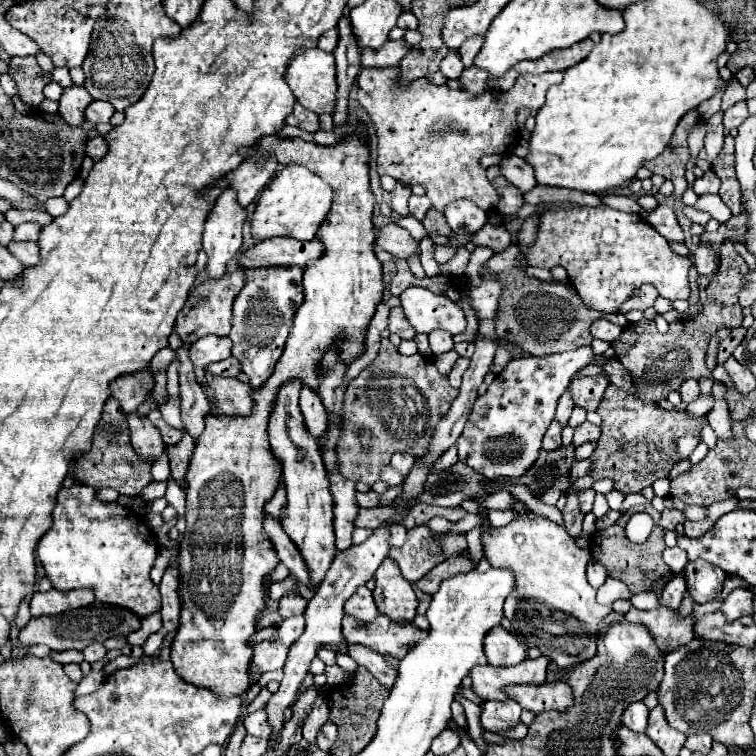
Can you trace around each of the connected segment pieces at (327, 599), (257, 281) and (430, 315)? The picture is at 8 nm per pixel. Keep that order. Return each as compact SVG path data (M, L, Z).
M385 524L383 528L377 528L377 530L373 532L373 536L367 538L363 544L351 546L351 548L347 548L347 550L335 554L333 564L331 564L327 576L325 576L323 582L319 584L319 588L317 588L315 596L311 598L311 602L307 604L307 610L305 610L305 620L307 620L307 624L305 624L303 634L295 640L295 644L293 644L291 650L289 650L287 662L285 662L285 666L283 666L285 676L283 676L283 680L281 680L281 686L279 686L279 690L271 696L271 700L269 700L267 706L265 706L265 712L267 712L267 718L269 718L269 726L271 726L271 738L269 738L269 742L273 742L273 740L279 736L279 732L281 732L281 728L283 728L283 724L285 724L283 714L285 714L285 710L289 708L289 704L295 700L295 696L297 696L297 692L299 692L299 688L301 688L301 684L303 684L303 680L305 680L305 676L307 676L307 672L309 672L309 664L311 664L311 660L315 658L317 650L319 650L321 646L325 646L325 644L339 646L339 644L343 642L341 618L343 618L343 604L345 604L345 600L347 600L359 586L363 586L369 578L373 578L375 570L379 568L379 564L383 562L383 558L385 558L387 554L389 554L389 532L387 532L387 524Z
M251 268L247 284L233 302L233 328L229 334L233 342L231 352L241 362L241 370L249 376L253 388L261 388L263 382L269 380L279 356L283 354L293 314L303 302L301 276L301 268Z
M411 286L407 288L403 294L401 294L401 306L405 310L405 316L409 318L411 326L417 330L417 332L431 332L431 330L447 330L451 334L461 334L465 332L467 328L467 318L465 318L465 312L463 308L453 302L451 298L447 296L439 296L439 294L433 294L431 290L427 288L421 288L421 286Z

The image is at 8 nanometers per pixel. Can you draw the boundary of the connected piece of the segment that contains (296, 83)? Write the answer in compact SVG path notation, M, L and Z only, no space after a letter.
M319 48L297 54L287 68L287 84L295 98L311 112L333 112L335 106L335 58Z

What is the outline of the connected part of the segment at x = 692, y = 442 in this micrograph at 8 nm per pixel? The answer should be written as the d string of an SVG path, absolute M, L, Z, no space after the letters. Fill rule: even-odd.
M689 432L689 434L683 436L683 438L679 438L679 440L677 440L677 454L679 454L679 460L687 460L699 442L701 442L699 436L695 436L693 432Z

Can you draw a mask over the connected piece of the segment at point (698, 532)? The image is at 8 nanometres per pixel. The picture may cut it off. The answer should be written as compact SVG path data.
M687 520L685 524L685 534L687 536L691 536L691 538L697 538L697 536L703 536L705 532L709 532L711 530L711 526L713 526L713 522L711 520L699 520L699 522L691 522L691 520Z

